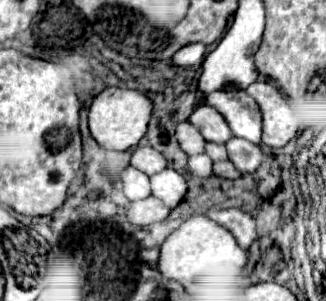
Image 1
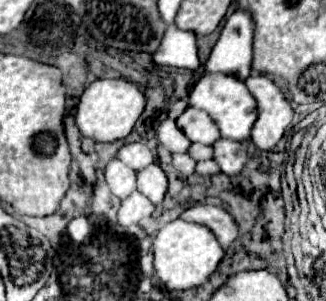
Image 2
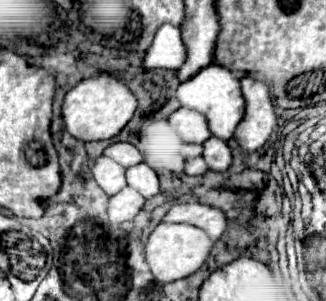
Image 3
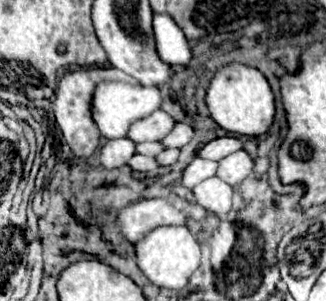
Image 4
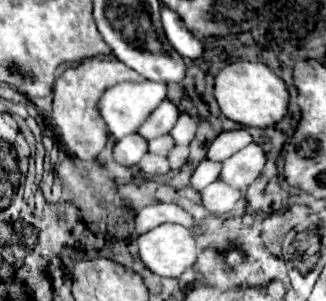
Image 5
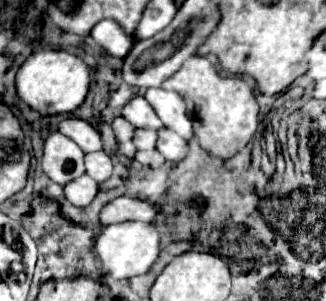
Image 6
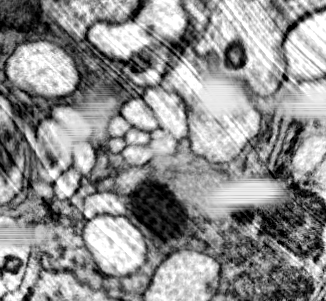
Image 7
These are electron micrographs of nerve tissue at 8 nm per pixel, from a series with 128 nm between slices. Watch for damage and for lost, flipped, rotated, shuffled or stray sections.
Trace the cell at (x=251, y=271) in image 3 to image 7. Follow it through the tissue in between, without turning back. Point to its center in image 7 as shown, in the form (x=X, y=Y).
(x=187, y=283)

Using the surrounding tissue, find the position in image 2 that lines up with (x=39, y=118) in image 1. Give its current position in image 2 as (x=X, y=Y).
(x=33, y=123)

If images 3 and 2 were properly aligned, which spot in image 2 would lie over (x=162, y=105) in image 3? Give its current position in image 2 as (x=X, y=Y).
(x=161, y=103)

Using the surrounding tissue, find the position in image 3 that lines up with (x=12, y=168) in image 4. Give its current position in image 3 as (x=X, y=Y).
(x=307, y=166)

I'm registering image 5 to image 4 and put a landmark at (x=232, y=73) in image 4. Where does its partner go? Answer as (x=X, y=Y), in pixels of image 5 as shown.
(x=231, y=71)

